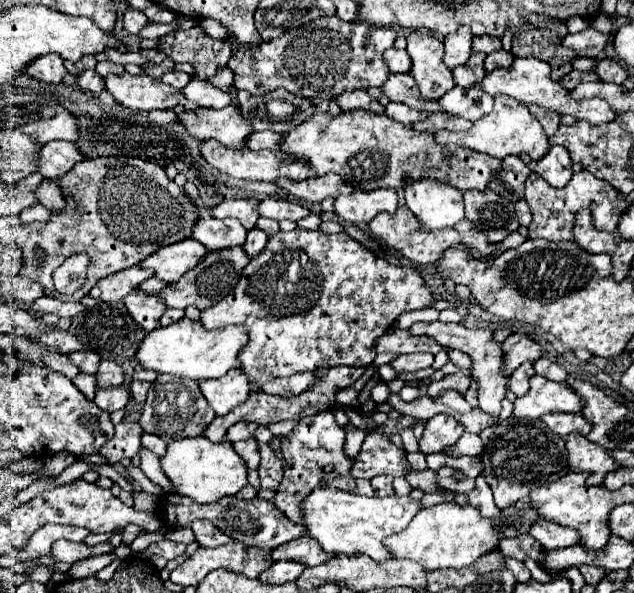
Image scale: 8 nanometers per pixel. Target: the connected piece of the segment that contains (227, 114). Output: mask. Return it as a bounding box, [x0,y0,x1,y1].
[172,104,252,148]

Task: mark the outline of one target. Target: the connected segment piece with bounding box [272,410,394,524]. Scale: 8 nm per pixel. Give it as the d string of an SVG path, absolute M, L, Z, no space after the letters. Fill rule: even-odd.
M330 410L302 418L298 426L288 434L288 438L282 440L282 456L284 456L286 466L284 466L284 478L272 502L294 524L302 522L300 508L298 508L300 500L306 494L310 494L316 486L334 486L338 490L346 490L352 494L364 494L364 496L392 496L394 494L390 476L378 476L372 480L354 480L350 476L352 460L344 454L344 448L342 448L344 440L346 440L346 432L344 428L336 424L334 414ZM328 464L332 464L332 472L324 472L324 466Z

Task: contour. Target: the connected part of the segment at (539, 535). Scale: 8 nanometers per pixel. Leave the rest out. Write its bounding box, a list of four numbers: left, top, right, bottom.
[528,520,578,550]

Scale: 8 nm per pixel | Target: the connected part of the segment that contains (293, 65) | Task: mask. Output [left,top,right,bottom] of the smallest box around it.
[228,16,396,100]

